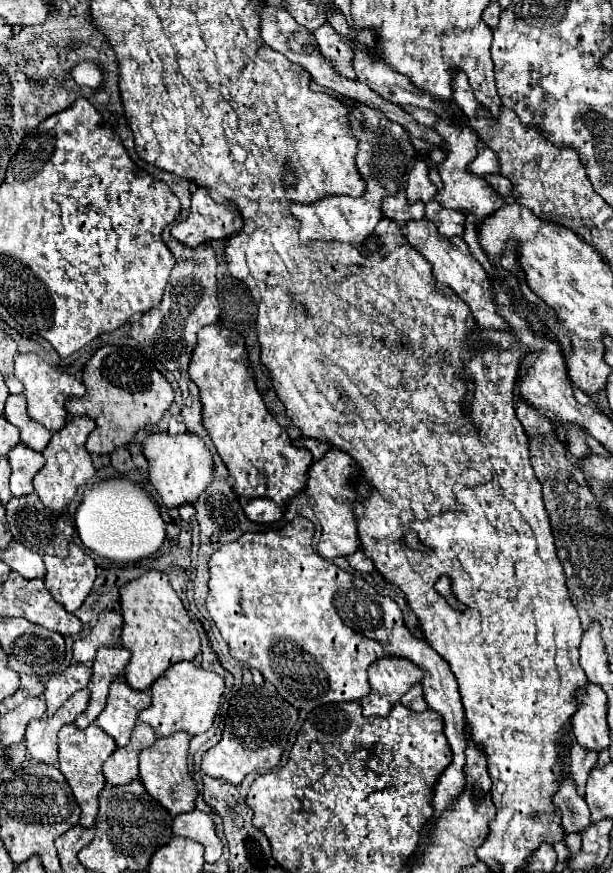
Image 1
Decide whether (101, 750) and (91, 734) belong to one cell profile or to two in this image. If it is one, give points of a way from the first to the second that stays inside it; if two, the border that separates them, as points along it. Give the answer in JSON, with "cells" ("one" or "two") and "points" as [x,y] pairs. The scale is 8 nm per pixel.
{"cells":"one","points":[[96,742]]}

